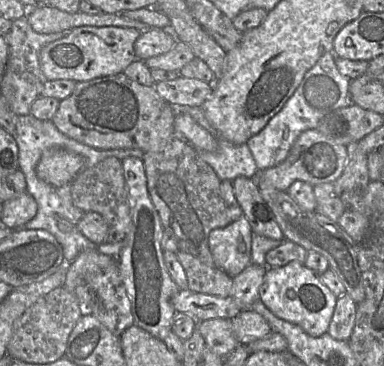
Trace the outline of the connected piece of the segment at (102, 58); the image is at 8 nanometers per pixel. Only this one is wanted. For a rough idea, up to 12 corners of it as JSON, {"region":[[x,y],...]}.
{"region":[[79,26],[40,53],[48,80],[124,73],[141,31]]}

